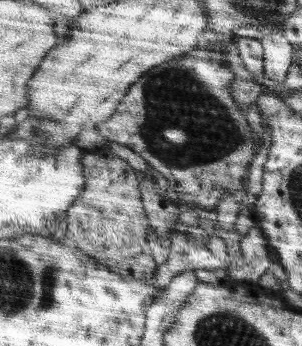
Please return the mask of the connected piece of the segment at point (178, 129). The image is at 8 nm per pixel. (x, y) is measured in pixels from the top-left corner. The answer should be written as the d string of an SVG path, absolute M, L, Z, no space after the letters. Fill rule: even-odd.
M216 42L212 49L196 48L189 54L182 55L177 61L169 61L165 65L158 65L143 76L127 93L121 106L117 108L117 114L111 117L105 124L99 124L96 128L102 135L112 141L117 141L130 147L137 154L141 155L152 166L153 169L161 172L170 182L170 191L179 197L189 207L196 205L209 211L215 209L221 197L238 197L238 193L249 189L246 181L249 181L249 173L253 173L253 157L261 153L262 139L257 137L257 129L249 125L249 113L245 113L245 107L237 107L235 98L231 97L232 84L237 79L237 69L233 69L233 61L229 61L229 53L225 53L222 42Z

